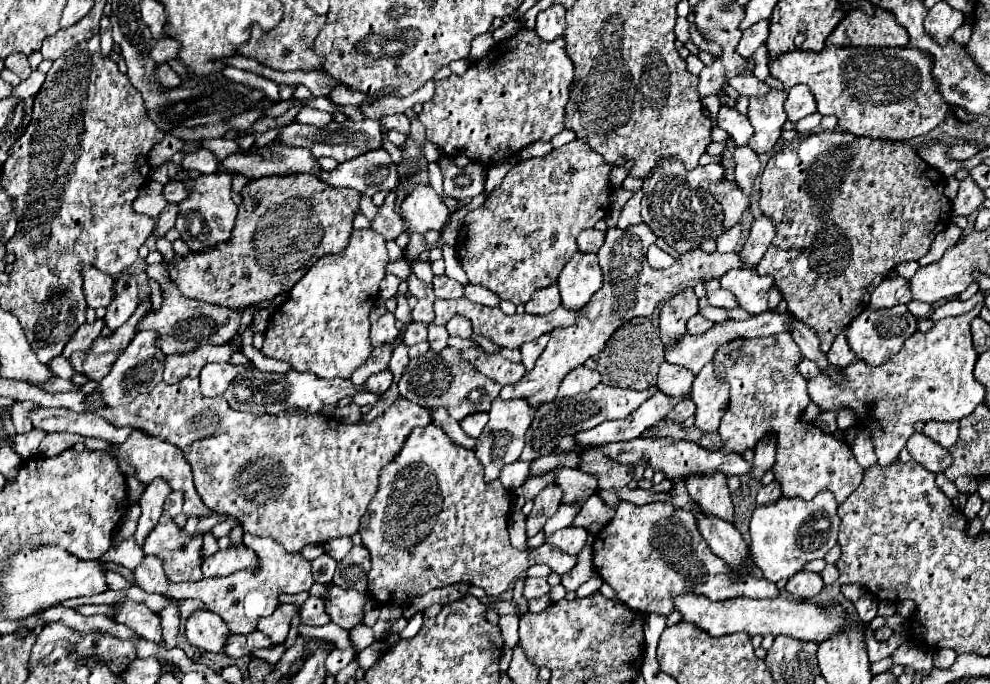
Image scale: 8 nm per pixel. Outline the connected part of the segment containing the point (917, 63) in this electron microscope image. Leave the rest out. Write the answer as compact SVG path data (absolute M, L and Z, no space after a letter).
M825 47L821 53L791 51L775 59L769 57L769 71L785 85L785 89L791 89L797 83L809 85L817 99L819 113L835 115L839 127L853 135L909 141L933 131L951 111L951 107L943 103L943 97L939 97L937 83L931 77L931 57L905 47Z

